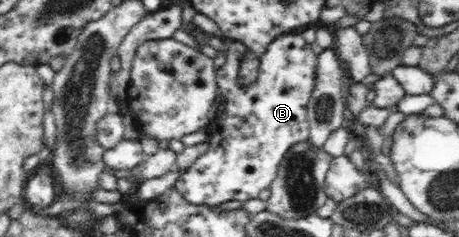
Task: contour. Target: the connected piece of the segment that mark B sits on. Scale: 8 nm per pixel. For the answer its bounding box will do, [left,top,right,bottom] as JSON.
[175,30,318,207]

